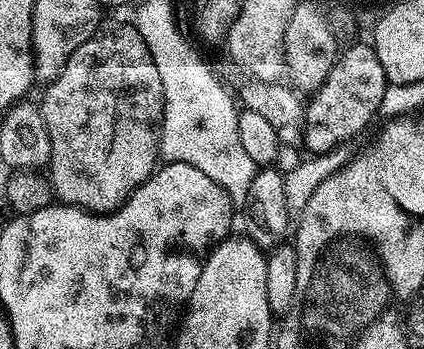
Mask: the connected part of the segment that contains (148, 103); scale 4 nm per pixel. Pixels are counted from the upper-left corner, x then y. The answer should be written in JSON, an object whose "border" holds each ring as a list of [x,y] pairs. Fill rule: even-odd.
{"border":[[[112,21],[101,24],[95,35],[86,39],[74,55],[61,67],[59,73],[47,82],[48,90],[44,98],[38,101],[42,119],[46,119],[46,131],[50,135],[50,147],[52,148],[52,164],[50,166],[50,180],[53,194],[65,205],[79,205],[82,209],[90,209],[93,213],[111,213],[116,209],[139,185],[146,183],[158,168],[160,155],[160,125],[164,121],[164,92],[162,91],[162,79],[158,76],[158,67],[142,39],[142,35],[136,30],[135,24],[124,21]]]}

